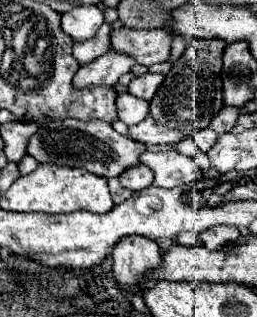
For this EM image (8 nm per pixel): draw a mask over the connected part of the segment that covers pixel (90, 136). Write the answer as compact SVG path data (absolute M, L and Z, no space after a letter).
M68 118L68 120L42 124L38 132L30 138L26 154L34 156L38 162L54 162L54 164L72 166L72 168L84 168L104 178L118 178L128 168L140 164L140 152L144 150L146 150L144 144L118 134L108 122L102 122L102 120L82 122L82 120Z

